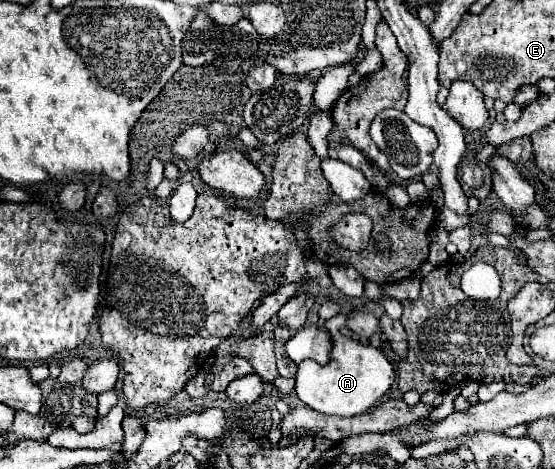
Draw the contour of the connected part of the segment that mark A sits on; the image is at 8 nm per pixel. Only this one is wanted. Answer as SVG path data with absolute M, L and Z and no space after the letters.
M336 335L332 339L332 357L326 365L314 361L302 361L296 371L296 395L298 399L324 415L354 417L366 413L394 383L396 373L392 363L380 349L362 345L350 337Z

